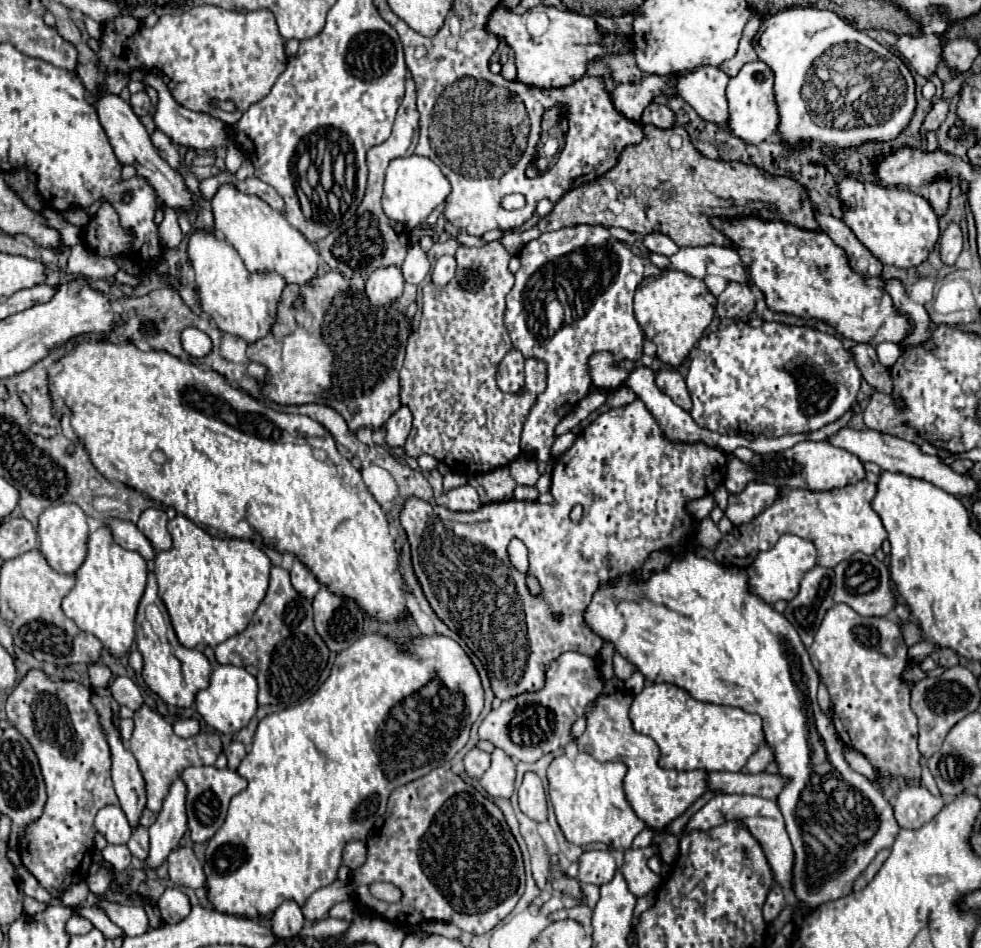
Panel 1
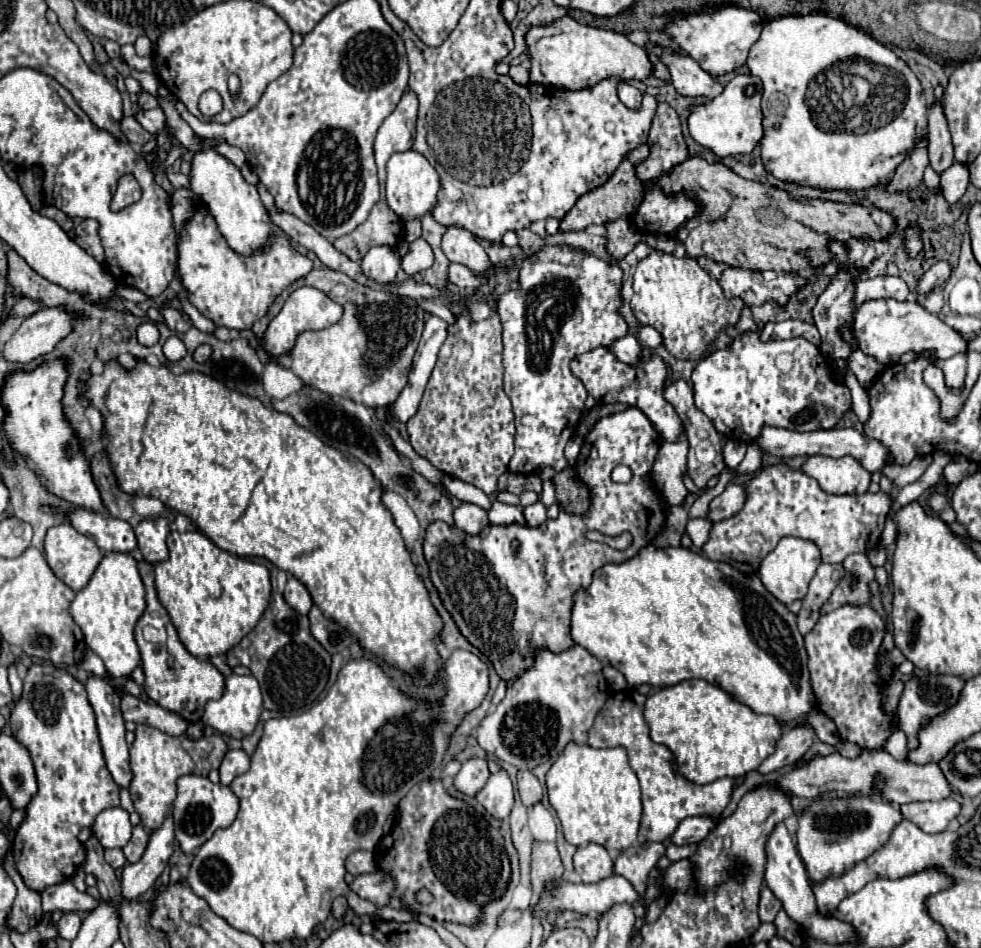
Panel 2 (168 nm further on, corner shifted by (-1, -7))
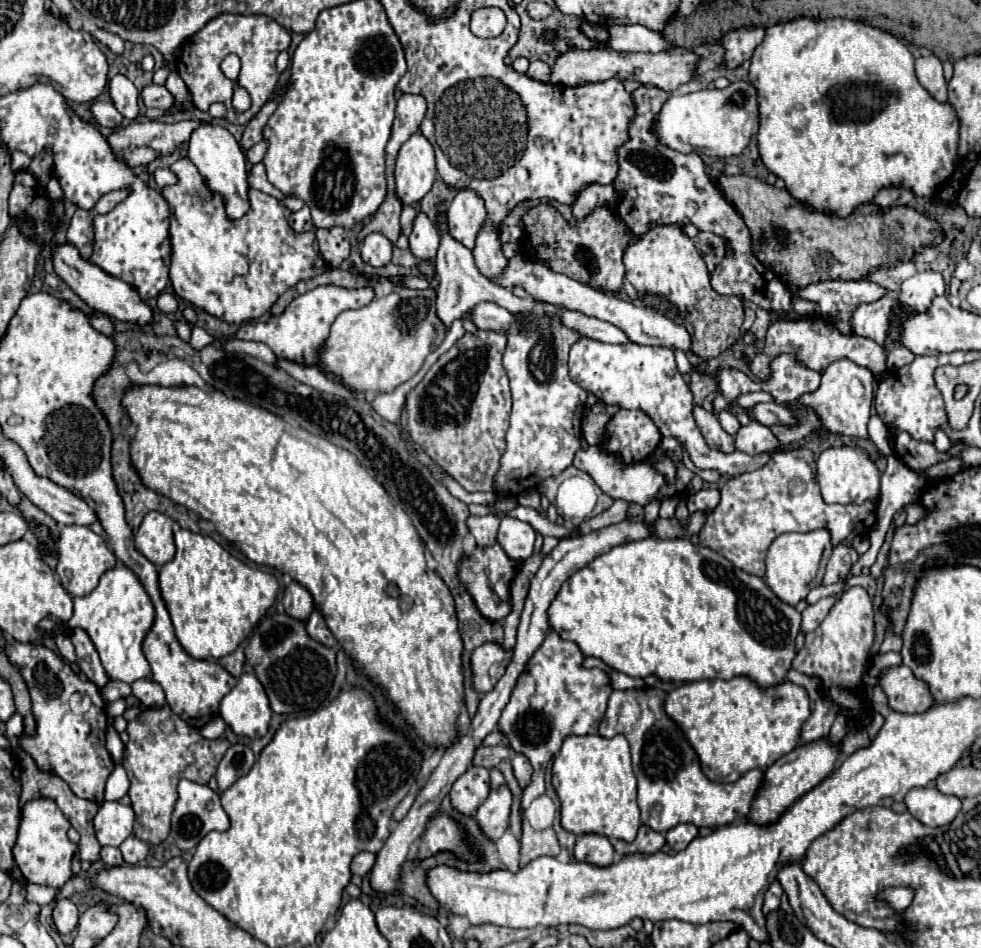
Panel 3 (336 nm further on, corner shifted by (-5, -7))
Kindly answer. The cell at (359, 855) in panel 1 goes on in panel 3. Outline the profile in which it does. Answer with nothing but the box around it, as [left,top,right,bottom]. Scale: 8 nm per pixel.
[351,853,375,877]

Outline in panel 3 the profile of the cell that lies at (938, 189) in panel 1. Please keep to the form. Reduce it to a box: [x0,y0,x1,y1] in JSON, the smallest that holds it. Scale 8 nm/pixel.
[915,55,947,101]

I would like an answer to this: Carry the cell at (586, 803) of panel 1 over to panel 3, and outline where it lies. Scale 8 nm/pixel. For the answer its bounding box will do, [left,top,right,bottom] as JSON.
[553,735,639,841]

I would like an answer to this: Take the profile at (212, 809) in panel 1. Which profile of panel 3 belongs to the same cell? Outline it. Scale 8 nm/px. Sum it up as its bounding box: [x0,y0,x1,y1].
[171,781,229,851]

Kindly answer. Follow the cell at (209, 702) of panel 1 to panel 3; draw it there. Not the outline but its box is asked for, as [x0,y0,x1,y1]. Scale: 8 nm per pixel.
[221,673,271,739]

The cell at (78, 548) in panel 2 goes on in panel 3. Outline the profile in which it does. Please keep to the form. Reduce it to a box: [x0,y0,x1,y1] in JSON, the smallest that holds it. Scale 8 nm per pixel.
[57,525,117,597]

